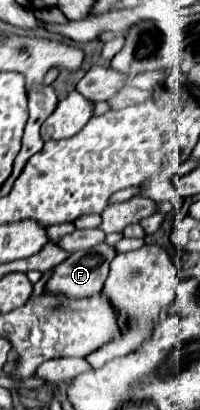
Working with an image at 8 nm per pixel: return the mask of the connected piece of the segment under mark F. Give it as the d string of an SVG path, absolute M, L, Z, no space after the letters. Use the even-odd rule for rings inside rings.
M96 244L94 248L70 254L54 268L46 292L64 292L66 296L92 296L100 292L114 256L116 250L108 244Z

